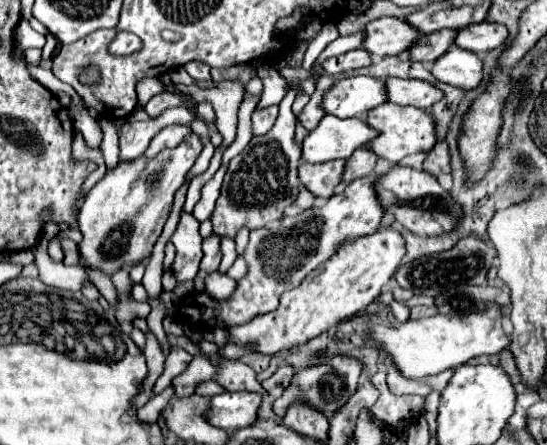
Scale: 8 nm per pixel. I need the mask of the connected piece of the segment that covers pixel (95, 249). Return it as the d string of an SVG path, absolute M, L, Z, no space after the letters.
M191 134L191 138L185 138L177 148L165 150L161 158L137 158L137 162L127 162L125 166L117 164L115 170L107 172L101 182L93 186L93 190L87 194L81 210L79 210L79 230L83 234L83 240L77 244L79 246L79 256L81 264L91 270L101 270L107 276L113 276L121 268L131 268L151 256L151 250L171 214L173 198L177 188L183 184L185 174L191 170L193 162L203 150L203 142L197 134Z

